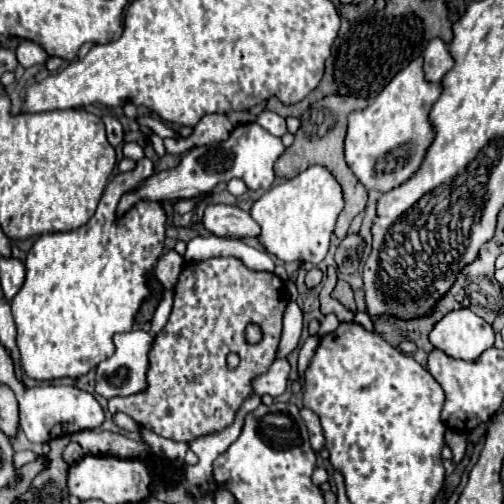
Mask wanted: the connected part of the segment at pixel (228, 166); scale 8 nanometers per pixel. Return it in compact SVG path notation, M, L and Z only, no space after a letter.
M241 124L237 126L231 136L225 142L211 144L211 146L199 146L191 148L187 156L181 158L181 162L163 172L155 172L153 176L145 178L137 190L131 190L121 196L119 206L117 206L117 218L125 216L137 202L143 200L153 200L153 202L163 202L163 200L189 200L195 198L203 192L211 192L219 182L229 182L231 178L241 178L249 190L269 190L273 184L273 164L275 160L285 152L285 146L281 138L269 134L265 128L259 124Z

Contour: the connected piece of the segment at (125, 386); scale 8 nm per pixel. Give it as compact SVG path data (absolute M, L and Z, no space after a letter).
M131 330L131 332L123 332L123 334L115 334L113 342L115 342L115 354L103 362L99 362L97 366L97 394L101 394L103 398L111 400L115 396L131 396L137 392L143 392L147 388L147 370L149 370L149 360L147 354L151 350L151 334L143 332L143 330Z

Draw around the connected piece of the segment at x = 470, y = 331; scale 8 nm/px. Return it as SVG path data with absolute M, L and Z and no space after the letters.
M467 308L459 312L449 312L429 334L429 340L435 348L443 350L445 354L475 362L487 348L495 342L493 328Z

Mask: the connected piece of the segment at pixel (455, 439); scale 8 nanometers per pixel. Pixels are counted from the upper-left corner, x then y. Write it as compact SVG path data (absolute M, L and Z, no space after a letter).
M447 430L445 432L445 442L453 452L453 462L459 464L463 460L463 456L465 456L465 444L467 444L465 434L463 432L455 432L455 430Z

